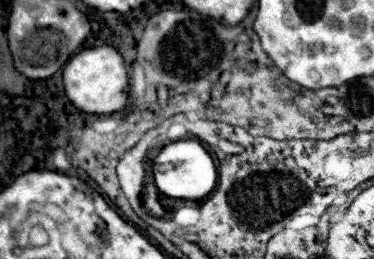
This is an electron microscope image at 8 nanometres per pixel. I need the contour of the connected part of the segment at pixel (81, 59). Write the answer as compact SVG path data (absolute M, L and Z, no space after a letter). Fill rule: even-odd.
M111 45L89 47L73 55L63 69L63 85L65 85L65 93L69 95L69 101L85 113L109 115L121 111L127 105L127 95L129 95L127 65L121 53Z

